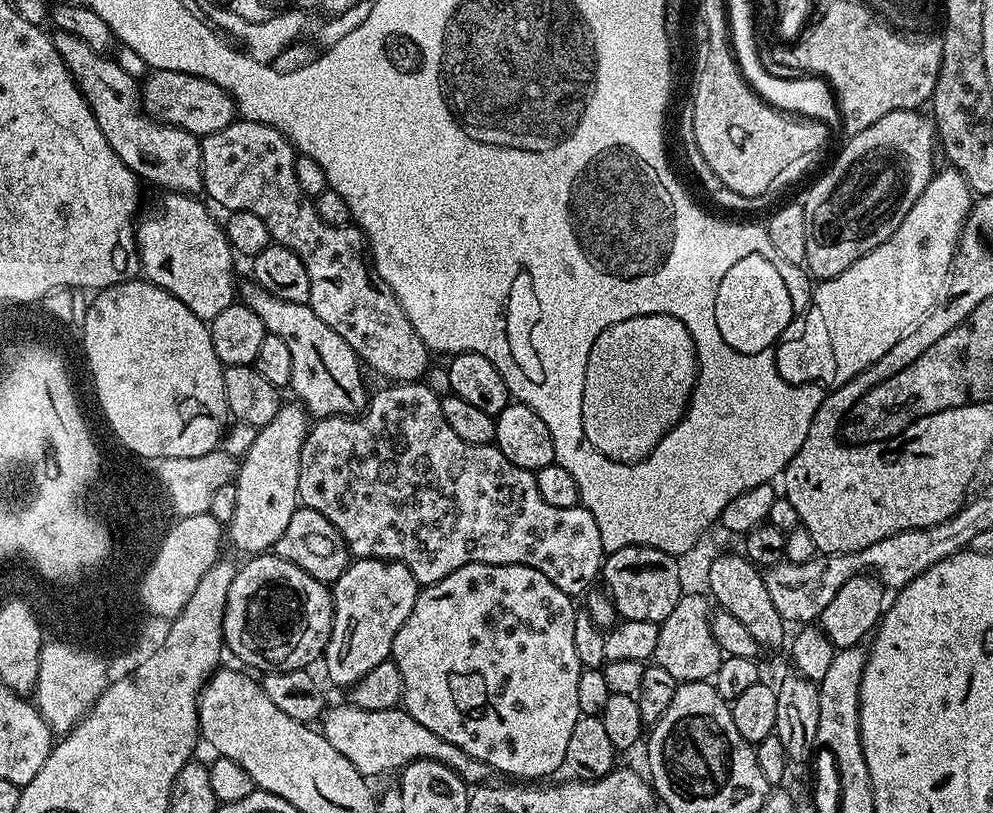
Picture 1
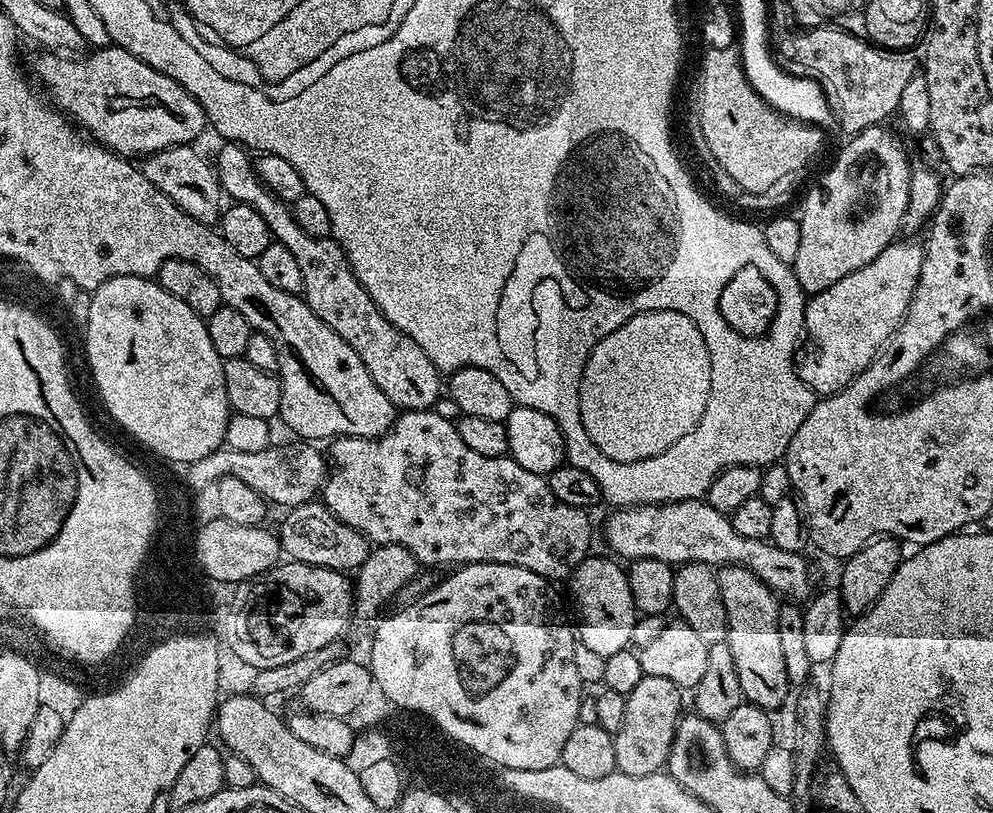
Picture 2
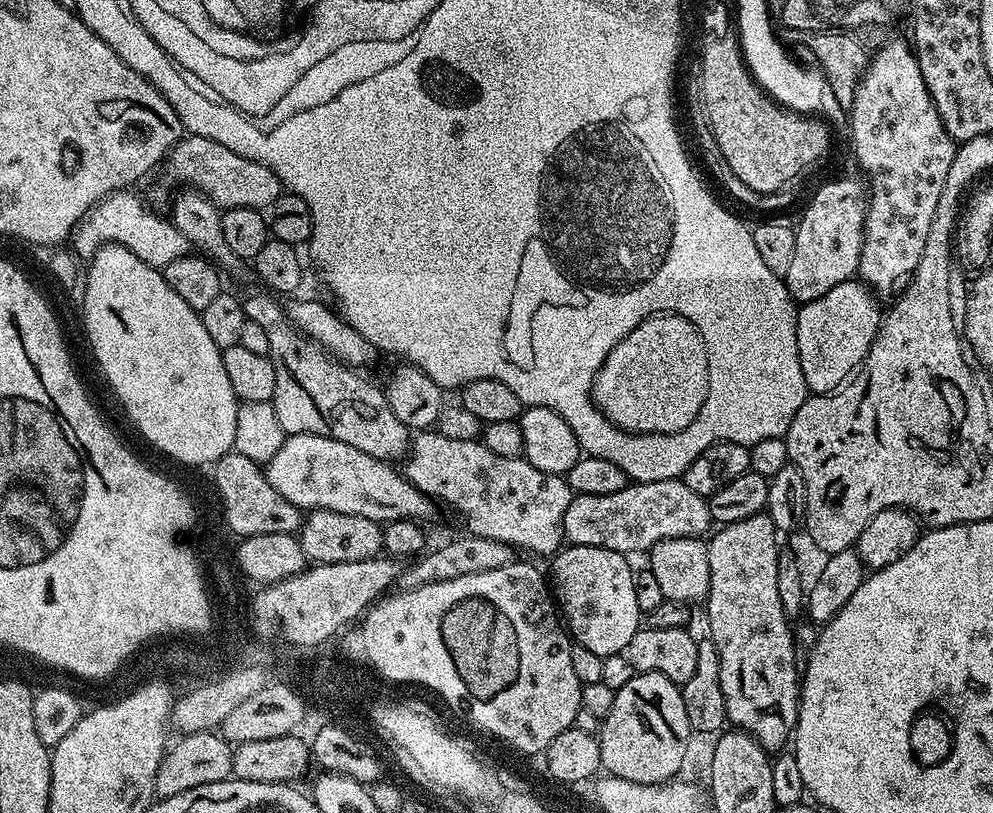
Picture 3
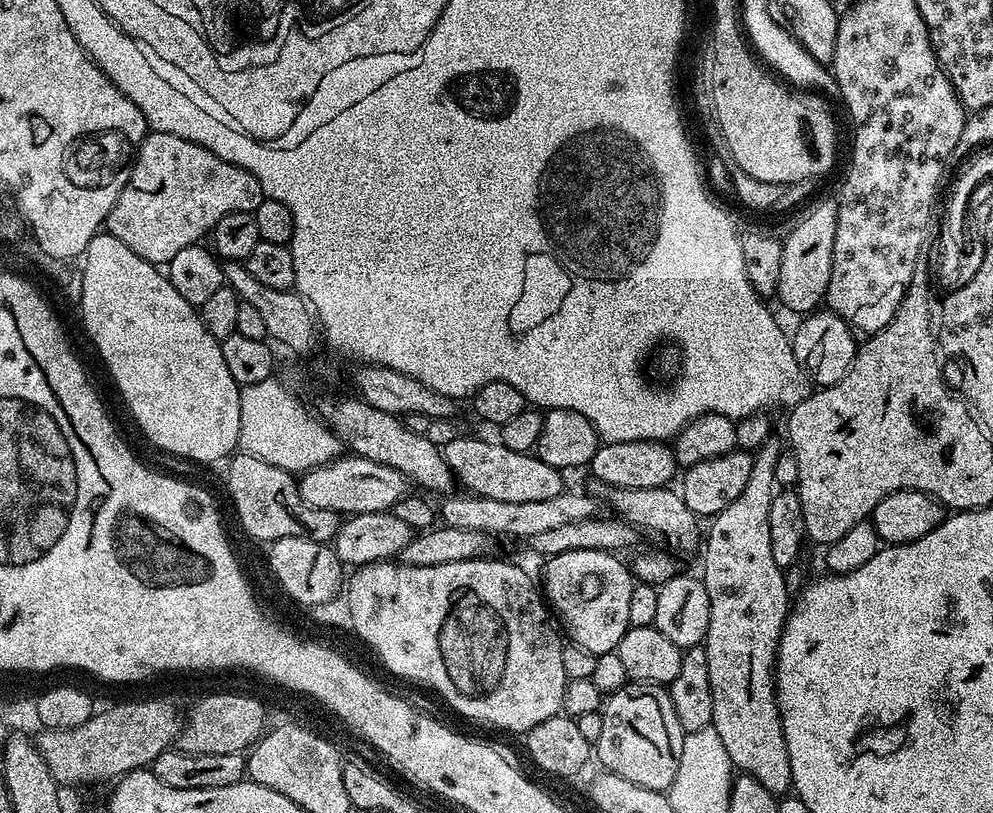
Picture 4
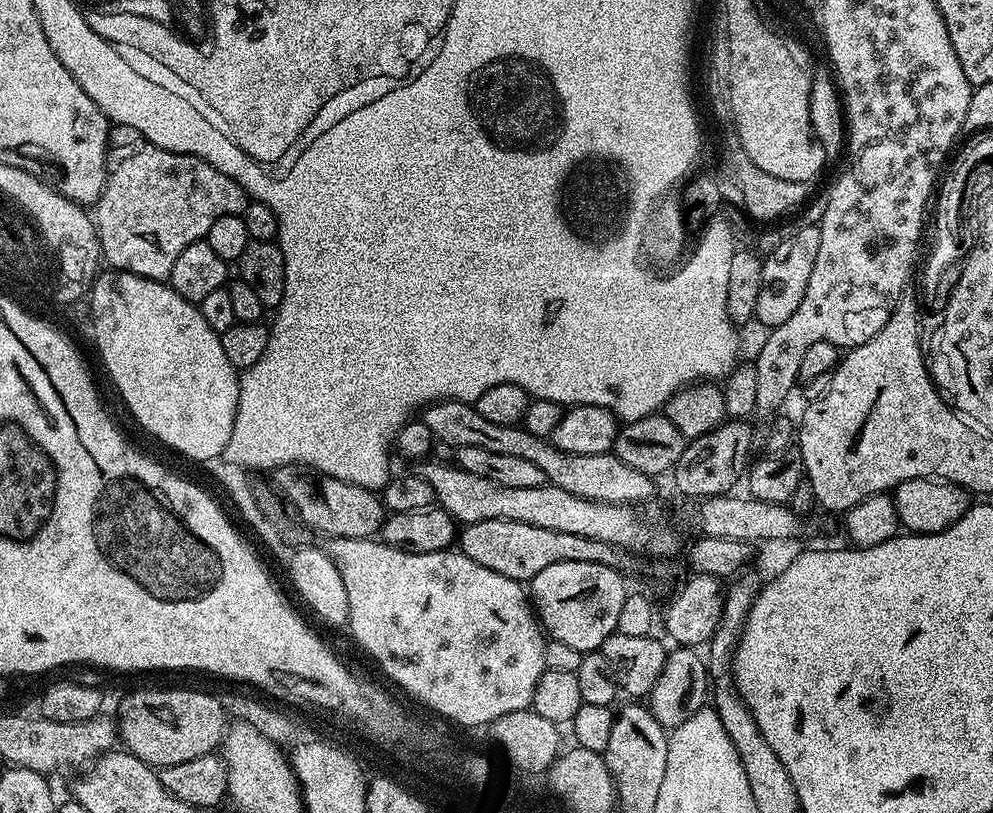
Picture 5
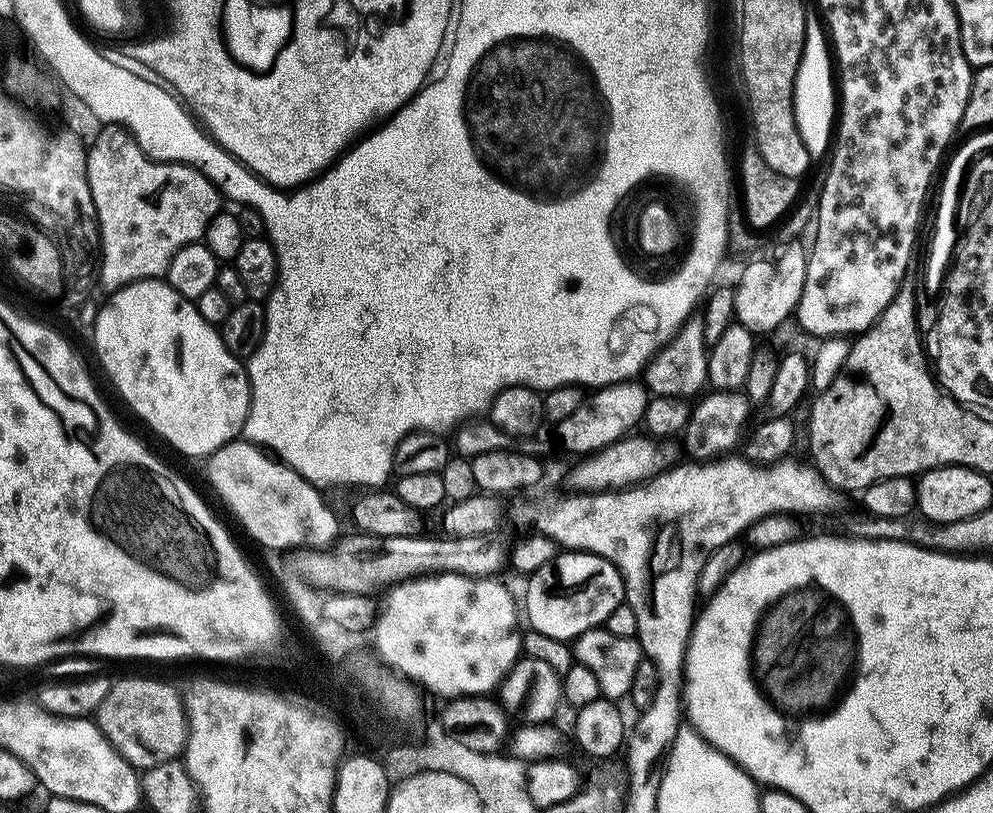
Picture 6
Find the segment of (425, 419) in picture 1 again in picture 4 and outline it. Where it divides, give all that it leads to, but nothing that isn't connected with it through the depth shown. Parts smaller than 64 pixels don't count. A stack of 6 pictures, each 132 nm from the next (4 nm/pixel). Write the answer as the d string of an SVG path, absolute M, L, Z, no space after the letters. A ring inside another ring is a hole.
M461 434L442 448L444 461L450 466L453 477L465 484L473 496L494 498L498 502L542 502L565 491L565 473L559 468L542 462L539 456L527 452L515 452L499 442L475 440Z

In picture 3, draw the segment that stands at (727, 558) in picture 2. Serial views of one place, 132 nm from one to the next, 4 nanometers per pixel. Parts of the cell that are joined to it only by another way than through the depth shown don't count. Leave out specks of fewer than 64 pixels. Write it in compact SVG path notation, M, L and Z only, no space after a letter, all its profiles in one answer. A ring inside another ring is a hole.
M683 479L645 484L629 482L614 494L573 495L564 515L562 536L569 545L600 547L623 554L644 554L666 538L703 537L713 524L707 499L694 494Z

